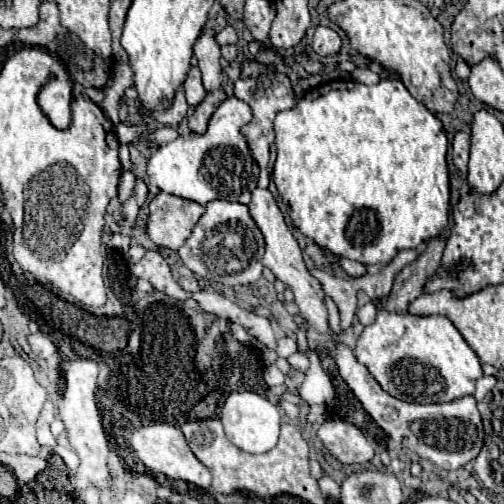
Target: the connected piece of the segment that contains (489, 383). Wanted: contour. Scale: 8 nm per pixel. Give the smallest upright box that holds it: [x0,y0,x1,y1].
[475,376,495,400]

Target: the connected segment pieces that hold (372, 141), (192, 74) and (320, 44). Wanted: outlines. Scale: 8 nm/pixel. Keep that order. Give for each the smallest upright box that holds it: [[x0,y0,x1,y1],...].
[[273,80,449,264],[183,66,205,106],[313,26,341,56]]

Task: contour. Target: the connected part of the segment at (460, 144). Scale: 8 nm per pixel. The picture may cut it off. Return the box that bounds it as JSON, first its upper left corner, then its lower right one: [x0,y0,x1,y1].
[453,132,471,174]

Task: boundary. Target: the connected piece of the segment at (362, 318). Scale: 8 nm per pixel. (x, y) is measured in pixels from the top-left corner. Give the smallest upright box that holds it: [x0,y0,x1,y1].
[357,302,377,326]

